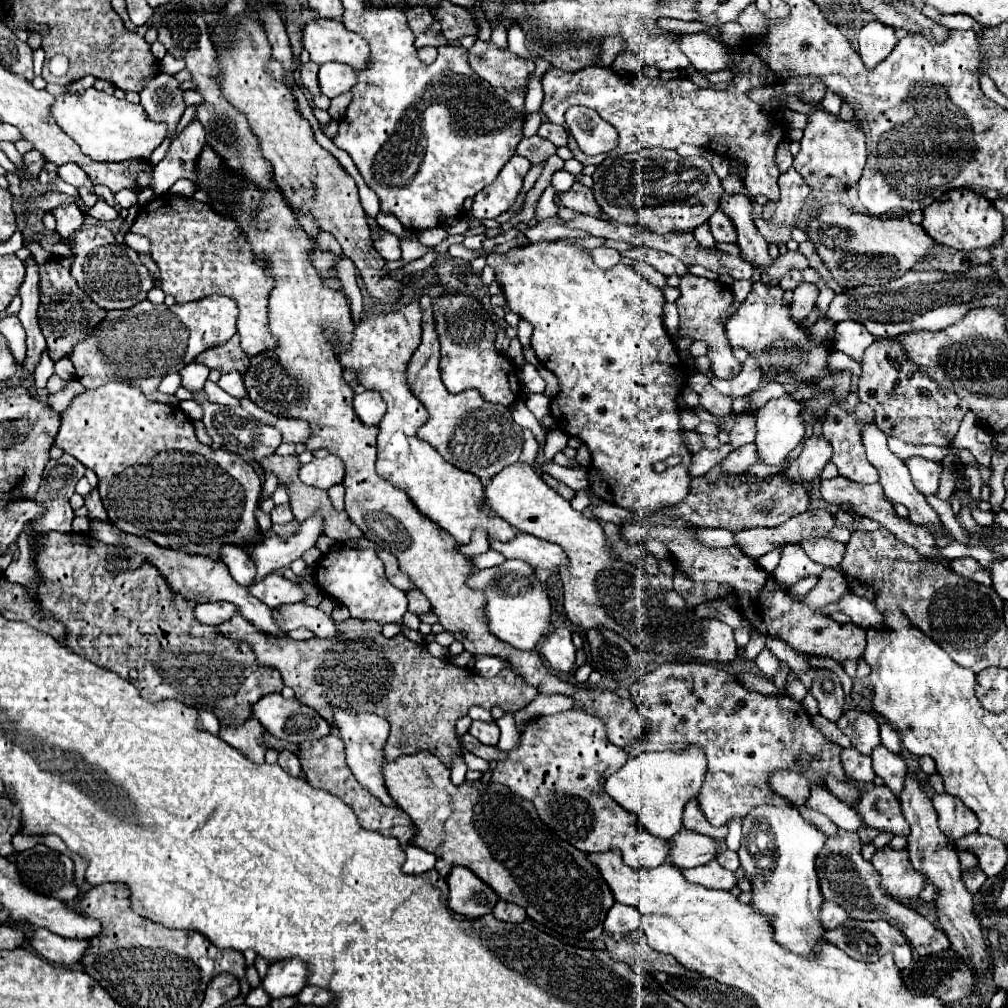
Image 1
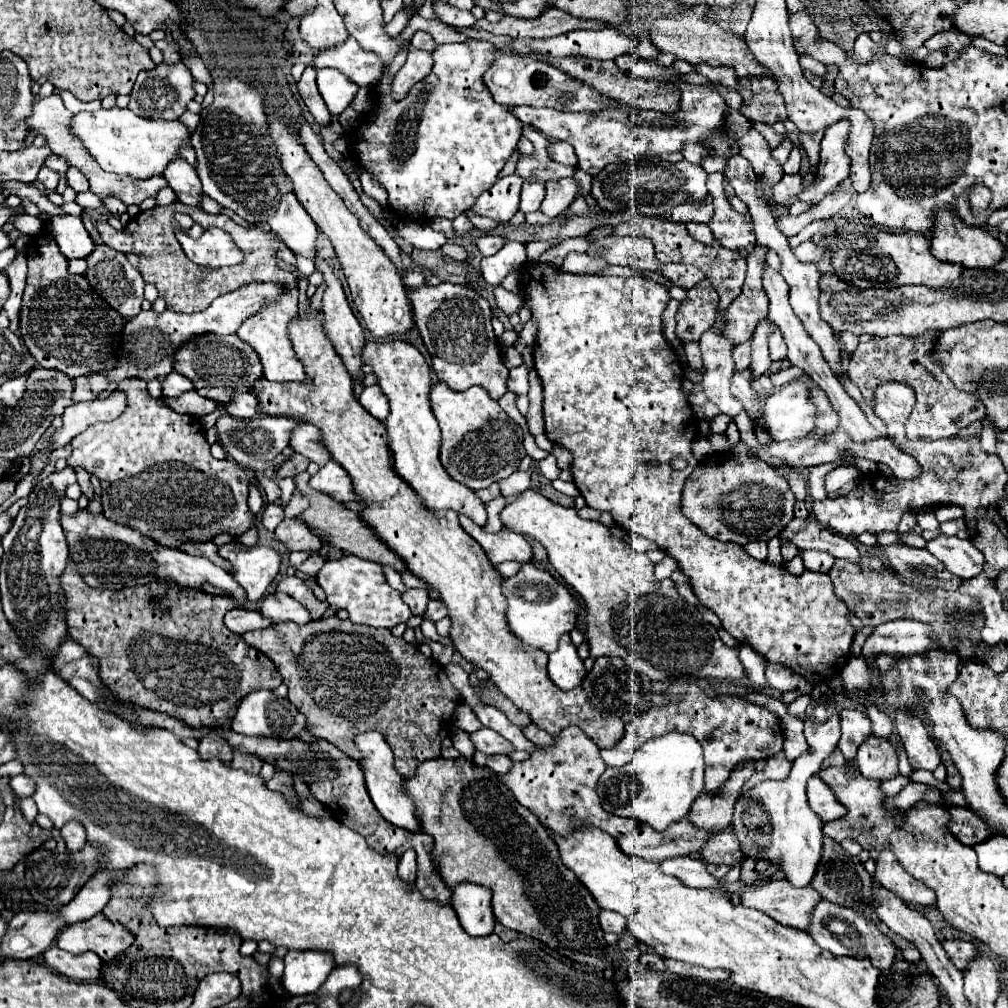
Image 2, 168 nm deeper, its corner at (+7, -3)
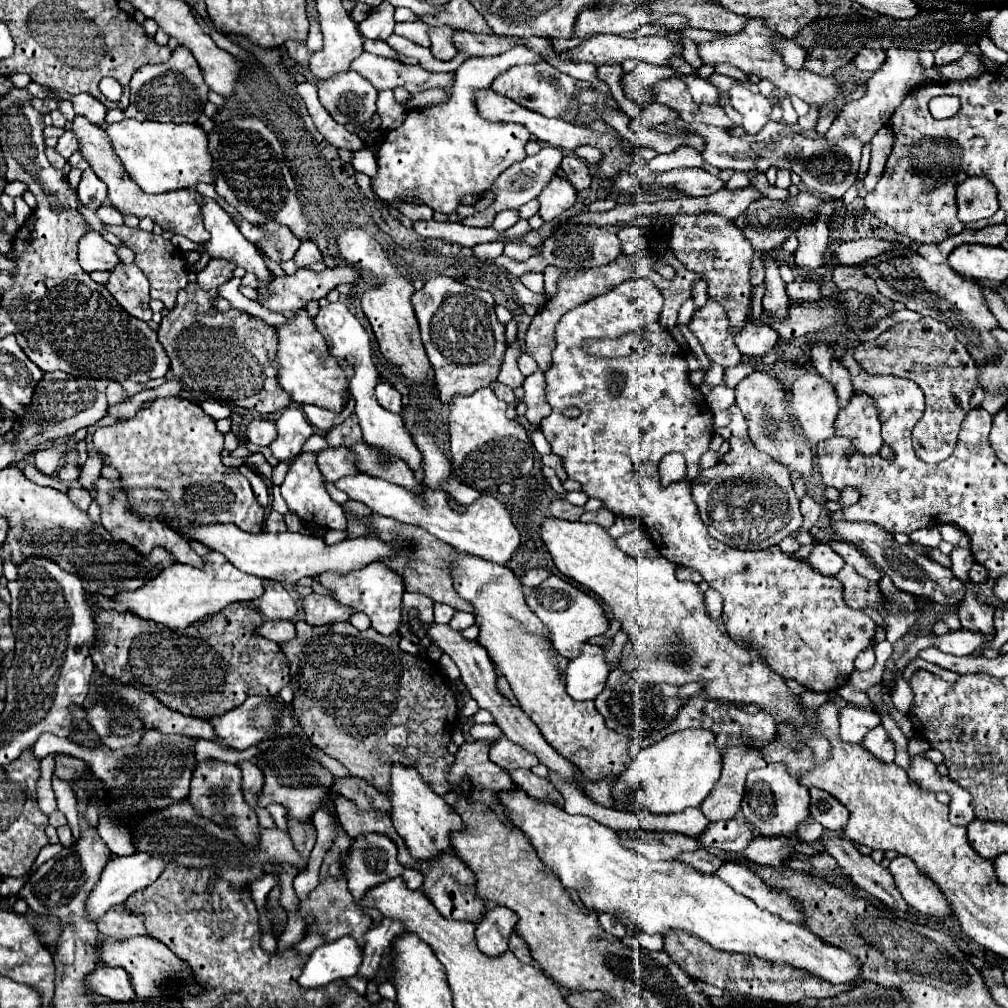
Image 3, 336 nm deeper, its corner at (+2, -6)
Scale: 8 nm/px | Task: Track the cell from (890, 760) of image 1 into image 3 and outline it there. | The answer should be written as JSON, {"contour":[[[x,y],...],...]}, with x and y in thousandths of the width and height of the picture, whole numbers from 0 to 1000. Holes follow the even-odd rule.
{"contour":[[[876,719],[864,723],[858,733],[856,733],[856,741],[860,741],[860,745],[864,745],[872,755],[876,757],[884,757],[888,751],[888,739],[882,733],[880,725],[876,723]]]}

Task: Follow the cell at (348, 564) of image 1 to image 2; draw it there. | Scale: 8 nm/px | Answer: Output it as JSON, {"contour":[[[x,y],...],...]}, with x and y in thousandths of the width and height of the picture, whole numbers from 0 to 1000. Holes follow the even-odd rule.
{"contour":[[[339,552],[337,556],[323,556],[319,565],[313,569],[315,579],[323,587],[323,595],[329,601],[345,605],[345,613],[351,619],[365,619],[371,623],[389,623],[403,617],[409,607],[397,593],[397,587],[387,583],[381,575],[381,567],[373,558],[359,556],[353,552]]]}

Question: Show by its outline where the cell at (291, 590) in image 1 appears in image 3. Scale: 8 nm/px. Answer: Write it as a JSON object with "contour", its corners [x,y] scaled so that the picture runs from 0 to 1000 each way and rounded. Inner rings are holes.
{"contour":[[[313,590],[301,592],[301,606],[303,616],[309,620],[326,620],[332,616],[346,616],[346,612],[352,608],[348,602],[338,600],[334,594],[326,590]]]}

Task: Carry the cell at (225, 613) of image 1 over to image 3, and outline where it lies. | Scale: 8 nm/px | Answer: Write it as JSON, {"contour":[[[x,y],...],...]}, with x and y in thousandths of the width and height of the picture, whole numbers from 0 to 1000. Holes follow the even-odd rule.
{"contour":[[[263,616],[257,622],[257,628],[263,634],[269,634],[269,636],[279,640],[283,636],[293,634],[293,618],[291,616]]]}

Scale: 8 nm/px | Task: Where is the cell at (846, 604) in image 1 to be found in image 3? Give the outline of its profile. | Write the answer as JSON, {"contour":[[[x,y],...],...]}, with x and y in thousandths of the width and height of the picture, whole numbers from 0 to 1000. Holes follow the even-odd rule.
{"contour":[[[943,626],[939,630],[930,632],[928,642],[934,644],[936,648],[943,648],[943,650],[963,650],[967,646],[973,644],[973,640],[979,638],[979,634],[975,630],[971,630],[971,626]]]}

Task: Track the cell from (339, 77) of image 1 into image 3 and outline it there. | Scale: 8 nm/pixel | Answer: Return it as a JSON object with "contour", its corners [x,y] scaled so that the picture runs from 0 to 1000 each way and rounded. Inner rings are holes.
{"contour":[[[344,70],[336,76],[316,80],[316,100],[338,124],[360,124],[374,112],[376,90],[356,72]]]}

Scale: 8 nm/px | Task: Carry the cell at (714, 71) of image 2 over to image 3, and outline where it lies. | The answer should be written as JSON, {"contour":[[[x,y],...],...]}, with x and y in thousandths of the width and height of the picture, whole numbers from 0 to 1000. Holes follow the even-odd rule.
{"contour":[[[729,84],[725,90],[725,102],[727,106],[735,112],[737,116],[737,128],[739,132],[743,134],[751,134],[757,124],[763,120],[763,114],[765,114],[765,106],[767,106],[767,96],[769,94],[763,94],[763,96],[757,96],[755,92],[753,94],[747,94],[743,88],[735,86],[735,84]]]}

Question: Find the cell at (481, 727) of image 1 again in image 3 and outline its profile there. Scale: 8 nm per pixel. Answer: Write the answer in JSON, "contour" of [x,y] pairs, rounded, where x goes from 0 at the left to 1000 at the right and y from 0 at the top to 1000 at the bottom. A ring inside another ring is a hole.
{"contour":[[[497,731],[485,747],[487,755],[493,757],[495,761],[499,761],[501,765],[509,765],[509,763],[527,763],[531,759],[535,759],[535,753],[521,745],[519,741],[507,737],[503,731]]]}

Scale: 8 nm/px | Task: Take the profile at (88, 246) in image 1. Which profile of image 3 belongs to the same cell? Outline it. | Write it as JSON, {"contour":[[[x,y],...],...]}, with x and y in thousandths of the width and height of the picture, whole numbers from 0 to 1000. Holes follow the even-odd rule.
{"contour":[[[120,261],[110,269],[110,277],[104,285],[128,313],[140,318],[150,316],[152,311],[148,307],[148,281],[136,263]]]}

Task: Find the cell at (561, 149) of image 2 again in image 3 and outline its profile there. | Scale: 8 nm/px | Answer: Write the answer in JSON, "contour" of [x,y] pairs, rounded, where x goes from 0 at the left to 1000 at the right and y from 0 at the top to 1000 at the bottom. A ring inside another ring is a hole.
{"contour":[[[561,154],[557,160],[557,168],[561,170],[563,178],[570,186],[570,189],[580,189],[586,186],[586,172],[580,160],[576,160],[572,154]]]}

